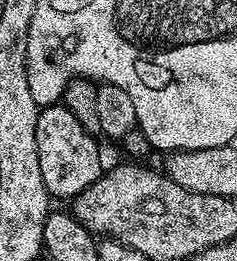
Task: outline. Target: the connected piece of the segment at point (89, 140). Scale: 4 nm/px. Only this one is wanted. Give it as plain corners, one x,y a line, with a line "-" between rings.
63,104
44,107
38,113
35,144
39,144
39,169
43,172
43,184
49,195
54,199
66,198
66,200
72,200
102,177
101,150
97,147
97,141
98,139
94,134
87,132
87,128
83,128
83,124
79,124
79,120
75,120
75,112
71,112

